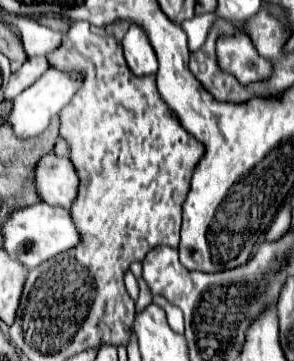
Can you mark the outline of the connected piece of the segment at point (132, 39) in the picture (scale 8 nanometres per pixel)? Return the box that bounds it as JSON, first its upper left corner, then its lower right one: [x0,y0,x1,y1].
[122,24,158,76]

